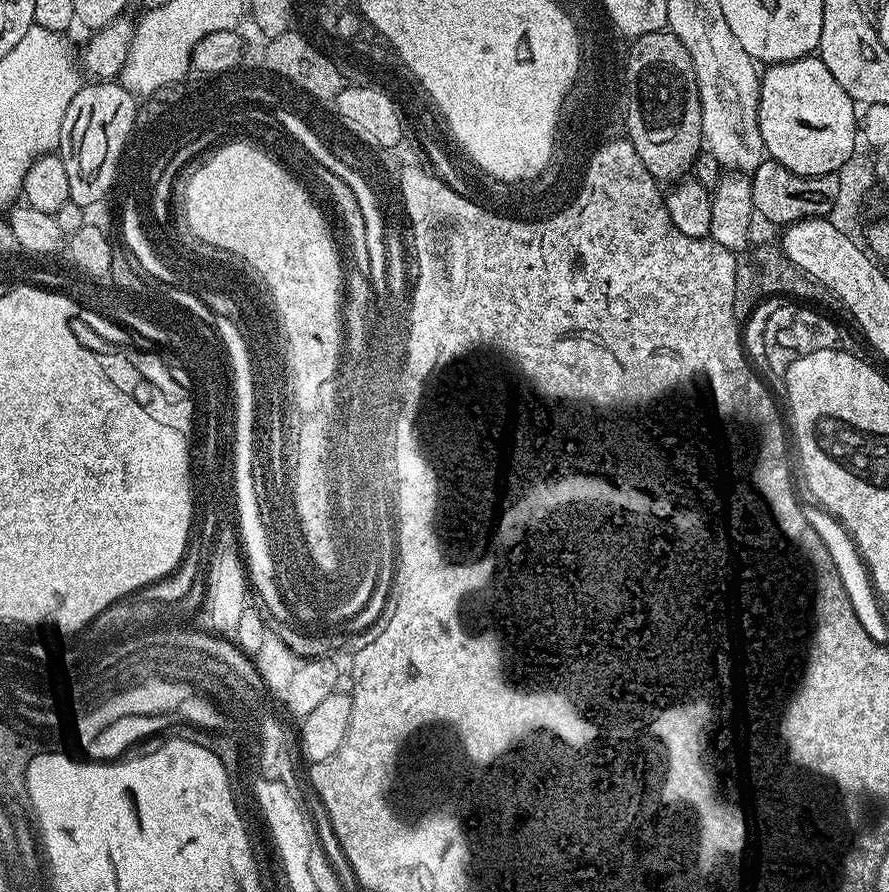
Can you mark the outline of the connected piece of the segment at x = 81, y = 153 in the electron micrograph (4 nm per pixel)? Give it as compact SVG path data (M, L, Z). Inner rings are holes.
M119 82L85 83L74 94L62 122L58 155L66 166L66 178L70 182L69 201L78 205L105 199L117 152L123 144L125 132L132 123L132 108L137 97L127 92Z

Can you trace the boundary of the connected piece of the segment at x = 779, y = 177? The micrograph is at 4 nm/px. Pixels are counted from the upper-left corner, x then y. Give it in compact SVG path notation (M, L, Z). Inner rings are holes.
M765 158L752 173L752 207L755 215L772 224L787 226L800 220L827 218L838 199L839 175L803 176L786 170L778 161Z

